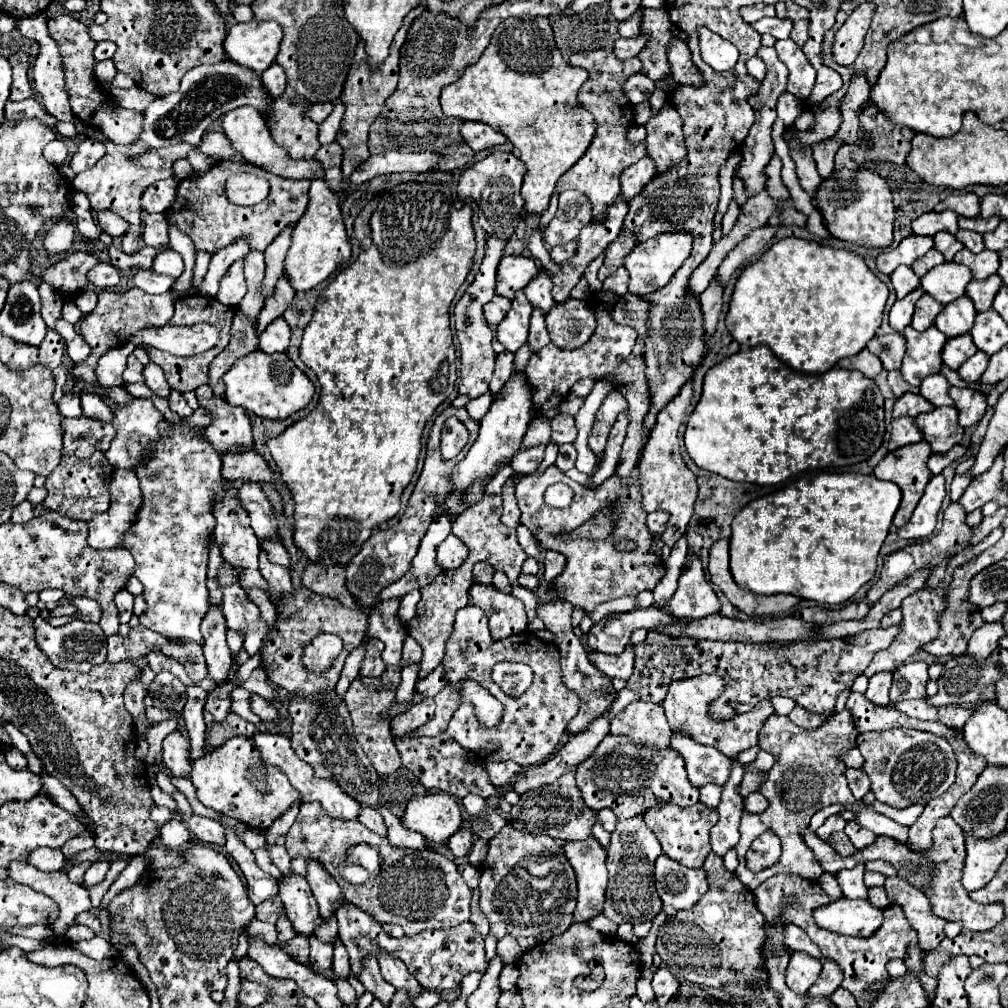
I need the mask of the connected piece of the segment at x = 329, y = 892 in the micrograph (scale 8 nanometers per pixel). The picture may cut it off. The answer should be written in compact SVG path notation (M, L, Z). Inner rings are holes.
M315 860L307 862L307 882L311 886L311 892L313 892L315 900L317 900L317 904L319 904L323 920L327 920L327 916L335 914L335 908L339 908L337 904L347 902L341 888L339 888L339 884Z

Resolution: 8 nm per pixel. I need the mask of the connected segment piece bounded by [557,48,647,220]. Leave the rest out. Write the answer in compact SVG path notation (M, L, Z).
M613 48L579 52L579 54L573 54L569 58L569 62L573 66L585 68L591 74L591 78L579 92L579 102L583 108L587 108L595 116L597 134L595 134L591 146L587 148L585 156L579 158L577 164L573 164L573 168L567 170L559 178L557 192L569 190L569 188L583 192L593 208L593 220L603 220L603 212L607 212L611 202L615 202L621 194L621 184L619 184L621 172L627 166L635 164L635 160L641 160L643 156L647 156L647 150L645 150L645 142L633 144L627 138L629 128L635 124L633 122L635 120L633 104L627 100L627 96L623 92L623 82L627 80L627 62L617 60L617 56L613 54Z

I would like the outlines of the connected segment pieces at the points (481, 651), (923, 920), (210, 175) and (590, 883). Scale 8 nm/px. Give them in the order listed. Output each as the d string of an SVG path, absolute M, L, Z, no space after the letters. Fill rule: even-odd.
M469 604L457 612L453 634L447 640L445 656L443 656L445 676L451 684L461 684L471 678L485 690L489 690L503 704L503 720L495 728L477 728L477 736L471 744L461 744L465 750L475 752L483 762L499 762L513 760L519 766L535 766L545 762L553 750L557 750L561 738L565 736L565 728L569 720L579 710L579 696L567 690L561 682L561 664L559 650L553 642L545 642L531 632L521 632L503 640L493 640L487 628L487 616L481 608ZM497 662L521 662L531 666L533 684L519 698L507 696L499 686L491 680L491 670Z
M901 876L887 878L883 888L891 904L899 904L903 908L903 914L907 916L911 928L915 928L918 934L920 948L925 953L935 949L939 939L945 937L945 920L933 916L925 894L913 884L907 884L907 880L901 880Z
M219 162L217 166L213 166L203 174L195 174L191 178L181 180L177 188L175 204L165 212L165 216L169 224L175 224L193 240L197 250L205 250L213 254L219 248L225 248L227 244L231 244L233 240L247 236L251 242L251 248L263 252L263 248L267 248L285 226L295 224L307 210L309 182L287 180L275 174L269 174L271 192L261 204L255 204L249 208L231 204L225 196L225 180L229 178L229 174L239 174L239 172L241 170L237 170L231 162Z
M595 838L567 842L563 850L577 876L577 908L573 918L575 922L587 922L603 912L607 886L605 852Z

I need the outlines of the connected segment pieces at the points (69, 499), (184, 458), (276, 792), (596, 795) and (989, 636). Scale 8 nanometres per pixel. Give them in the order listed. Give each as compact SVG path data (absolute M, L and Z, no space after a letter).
M87 416L63 418L63 454L59 466L45 480L47 498L43 506L47 510L61 512L71 520L91 520L99 512L109 508L109 484L113 478L113 468L107 464L105 452L115 438L115 426L111 422L103 424L101 420L91 420Z
M197 408L189 418L183 418L181 424L171 424L163 420L159 424L159 432L163 436L147 448L151 456L135 468L135 474L141 482L143 492L143 508L139 508L135 524L127 530L127 536L123 538L123 548L127 548L135 560L135 576L143 584L143 598L147 602L145 612L139 616L139 622L155 630L171 640L193 640L203 644L201 636L201 620L207 614L209 608L209 592L205 586L205 572L207 572L207 532L213 532L215 528L215 516L211 512L211 496L219 492L219 484L223 484L221 478L221 456L199 436L199 428L207 428L211 424L211 414L203 412L203 408Z
M245 736L227 740L221 748L195 760L191 782L195 784L197 798L203 806L213 808L257 830L267 830L279 816L283 816L291 808L291 804L301 802L299 792L291 788L287 776L277 768L263 764L253 740Z
M607 734L607 740L595 748L595 754L579 764L577 782L583 800L591 810L611 808L619 820L641 816L655 804L679 804L681 808L687 808L699 802L699 790L691 786L679 752L673 748L661 750L643 746L627 736Z
M991 622L991 624L983 624L981 628L975 630L975 634L969 640L967 652L969 656L977 658L977 660L985 660L995 646L999 644L999 640L1007 636L1007 632L1003 632L1003 622Z

